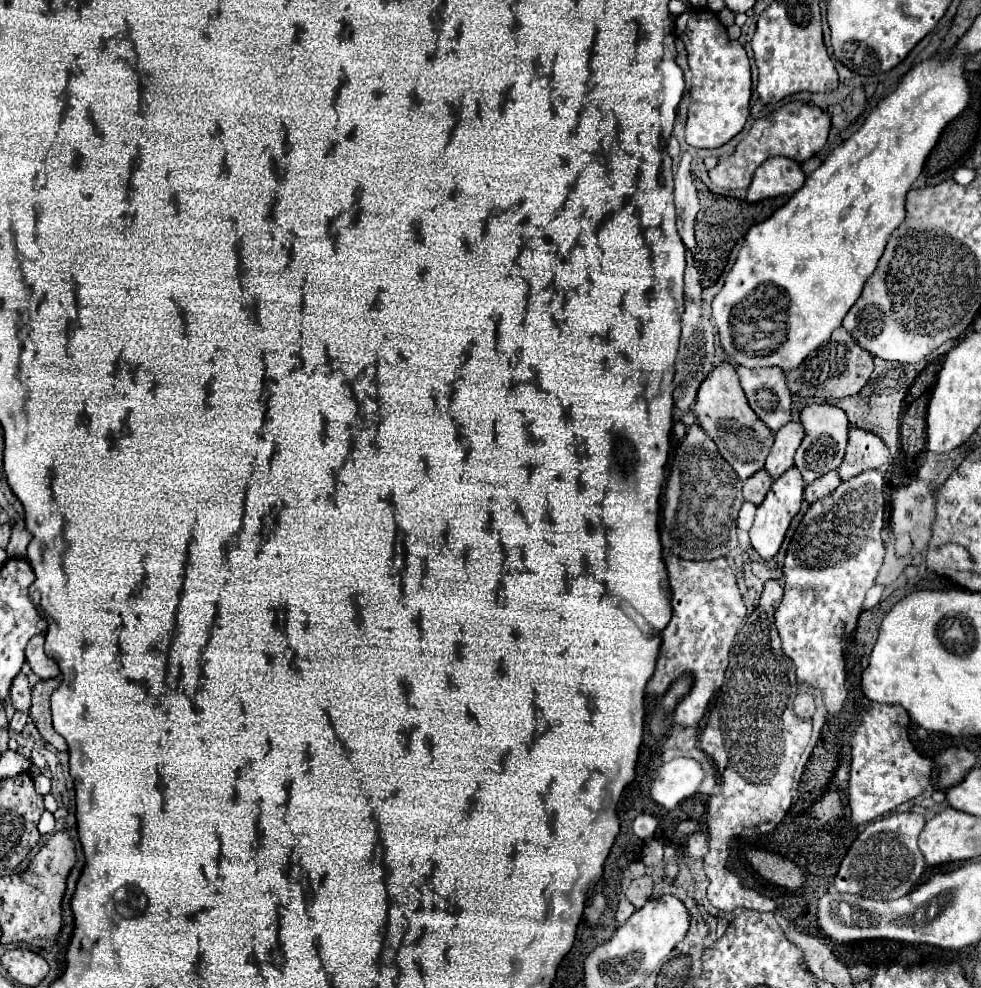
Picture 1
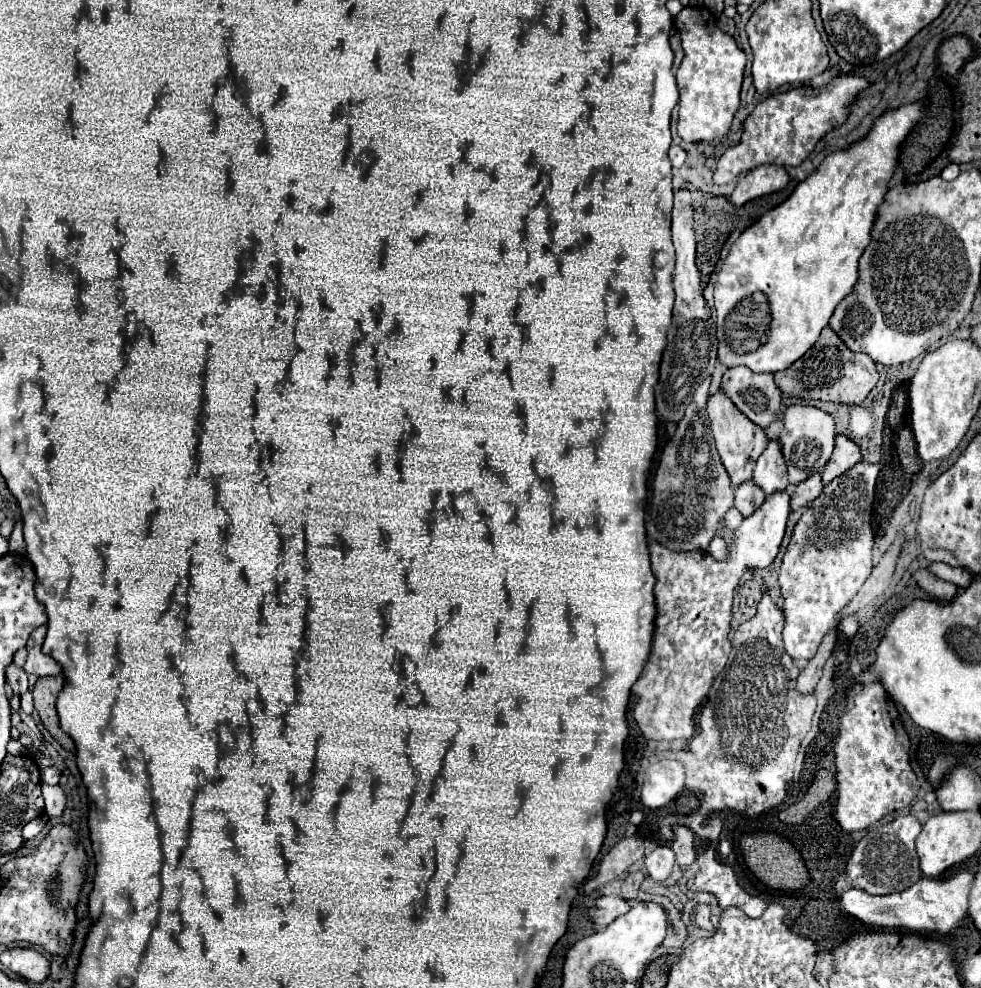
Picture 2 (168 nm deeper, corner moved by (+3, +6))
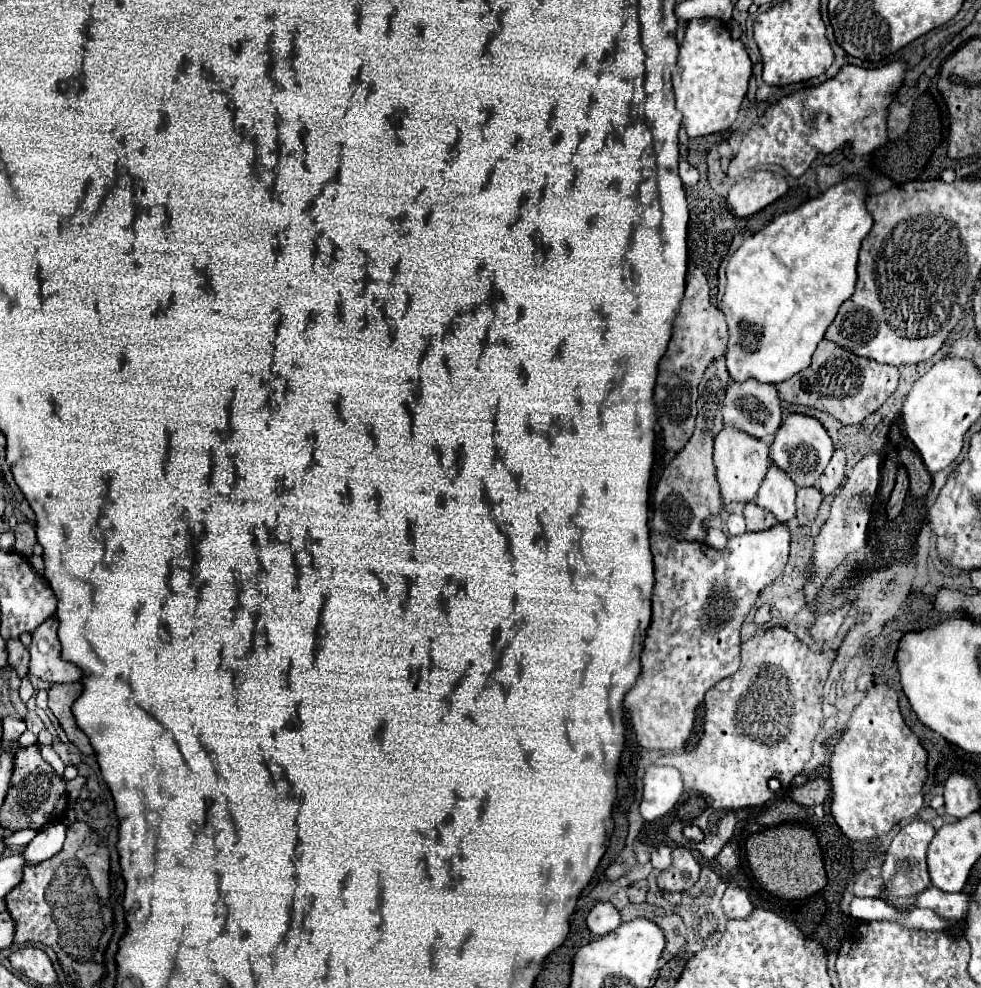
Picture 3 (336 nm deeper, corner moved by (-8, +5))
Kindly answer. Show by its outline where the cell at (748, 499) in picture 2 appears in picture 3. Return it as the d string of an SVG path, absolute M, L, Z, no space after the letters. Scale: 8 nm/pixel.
M749 501L743 511L747 519L747 531L763 531L767 527L773 527L777 523L775 515L763 507L759 507L755 501Z

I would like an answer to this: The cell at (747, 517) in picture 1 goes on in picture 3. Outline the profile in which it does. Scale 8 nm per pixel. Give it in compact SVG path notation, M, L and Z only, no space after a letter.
M729 515L729 519L727 519L727 531L731 535L745 533L745 517L743 515Z

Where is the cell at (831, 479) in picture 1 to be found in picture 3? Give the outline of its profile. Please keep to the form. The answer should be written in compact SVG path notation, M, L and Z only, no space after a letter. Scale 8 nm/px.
M817 487L797 489L797 521L799 521L799 525L805 525L815 519L821 501L823 501L823 493Z

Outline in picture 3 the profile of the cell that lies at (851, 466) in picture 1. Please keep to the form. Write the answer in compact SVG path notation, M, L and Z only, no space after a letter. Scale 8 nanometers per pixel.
M835 449L831 463L827 465L827 469L823 471L823 475L819 477L819 489L823 491L823 495L831 495L847 477L845 475L845 467L847 467L847 457L843 449Z

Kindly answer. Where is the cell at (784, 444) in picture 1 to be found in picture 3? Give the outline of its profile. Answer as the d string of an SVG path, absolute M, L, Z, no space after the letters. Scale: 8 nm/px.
M771 465L757 493L757 505L775 513L777 521L787 523L795 515L795 481L781 471L777 465Z

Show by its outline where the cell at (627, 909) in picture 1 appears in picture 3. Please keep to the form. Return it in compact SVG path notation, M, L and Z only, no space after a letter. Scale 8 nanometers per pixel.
M597 903L587 915L587 927L593 937L611 933L621 925L621 913L613 903Z

